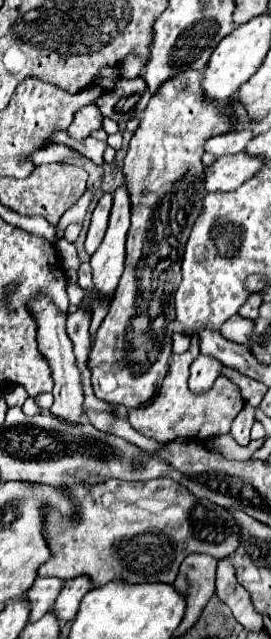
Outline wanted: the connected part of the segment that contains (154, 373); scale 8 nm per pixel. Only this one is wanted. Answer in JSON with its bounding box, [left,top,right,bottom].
[88,71,250,409]

